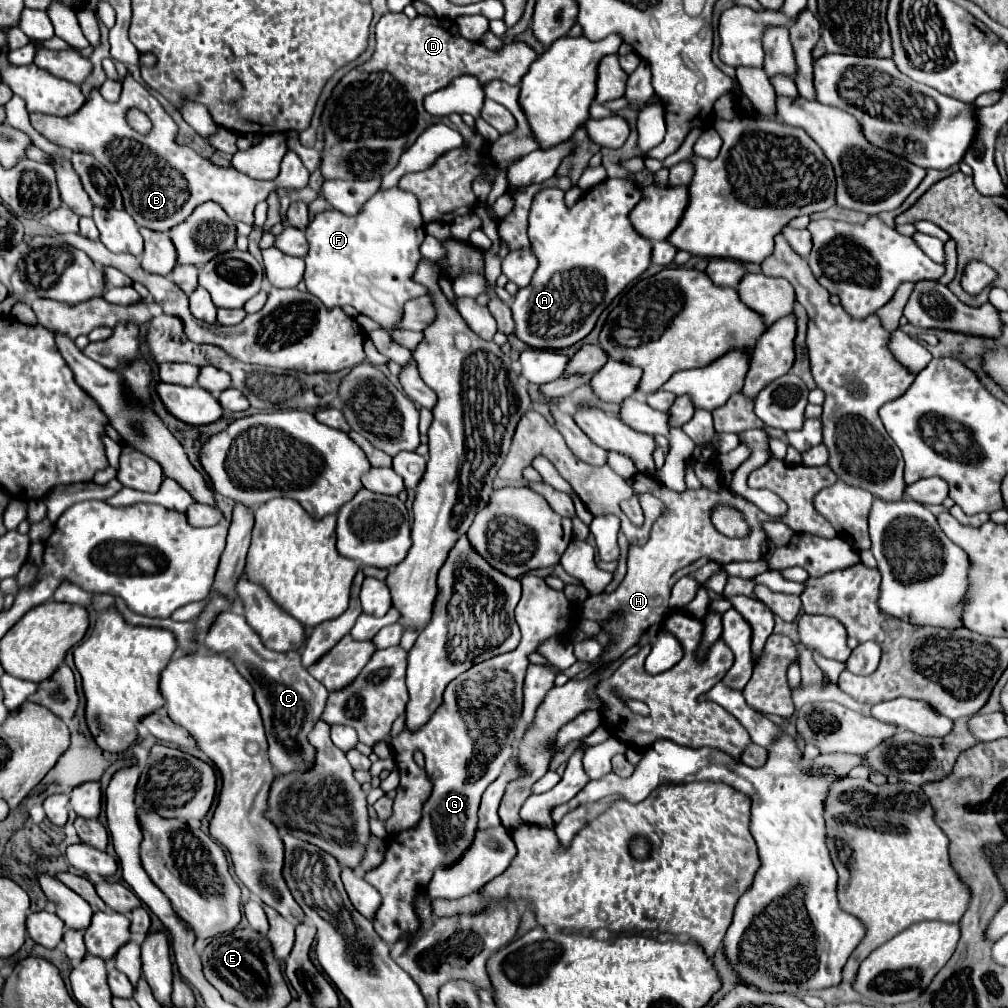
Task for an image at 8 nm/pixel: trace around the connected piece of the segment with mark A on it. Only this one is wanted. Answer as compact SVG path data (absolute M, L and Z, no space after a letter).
M607 178L589 188L573 208L565 206L563 192L557 188L545 188L535 196L529 214L529 240L533 252L537 254L539 268L531 284L519 288L511 302L515 336L521 342L537 350L561 350L577 344L593 330L599 314L611 304L611 300L647 270L651 264L651 242L641 238L627 218L639 200L639 188L623 178Z

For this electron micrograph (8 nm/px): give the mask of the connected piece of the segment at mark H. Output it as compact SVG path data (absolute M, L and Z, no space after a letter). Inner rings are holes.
M647 474L635 475L635 478L627 480L629 484L633 484L635 494L629 500L621 502L621 510L625 512L625 516L635 524L641 526L643 524L643 510L639 504L639 495L650 492L669 508L669 512L665 516L661 516L651 530L651 538L645 546L641 546L639 550L631 550L631 558L627 560L629 570L627 576L623 578L623 582L619 584L619 588L611 594L597 594L597 596L589 596L581 606L579 606L579 614L581 618L593 620L597 622L609 636L607 646L603 648L599 662L601 668L611 666L615 660L619 660L631 646L637 646L641 636L647 632L649 626L663 622L667 608L669 608L669 578L675 570L689 566L691 562L695 562L697 558L709 558L713 562L731 562L731 560L759 560L761 556L761 542L767 538L765 532L761 530L761 522L763 520L771 520L763 510L759 510L755 504L749 504L747 500L741 500L741 496L729 492L727 488L723 488L721 492L711 492L707 488L701 490L685 490L685 492L673 492L667 490L665 486L660 486L654 479ZM717 504L729 504L733 508L737 508L745 522L751 526L749 528L749 536L745 538L729 538L723 536L721 532L717 532L717 528L711 522L711 514L713 508Z

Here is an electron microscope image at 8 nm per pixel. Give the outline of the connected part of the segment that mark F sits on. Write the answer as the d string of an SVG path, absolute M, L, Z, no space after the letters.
M399 188L377 192L355 216L323 210L307 228L309 252L305 254L307 270L303 280L307 290L327 308L351 304L359 314L373 318L383 328L395 328L401 304L425 294L425 288L411 280L421 260L419 244L423 238L425 226L417 198Z

